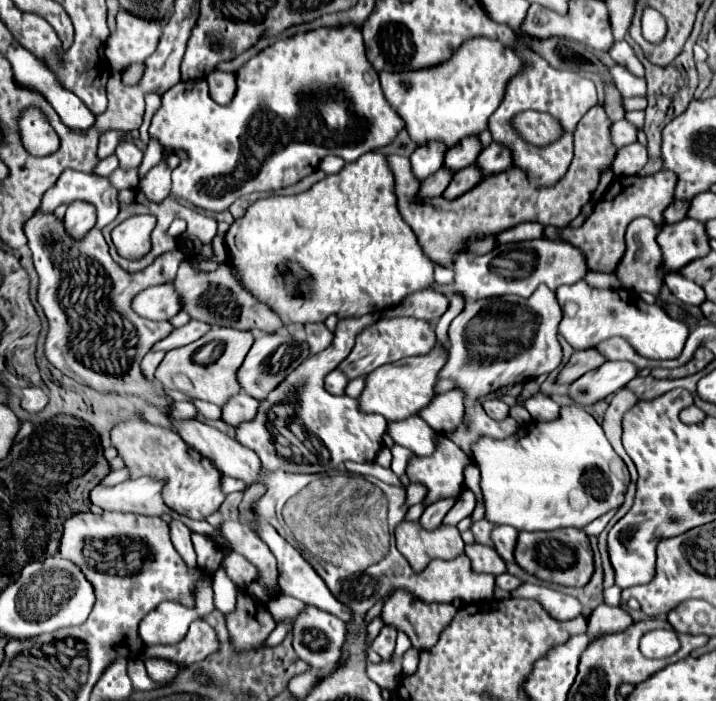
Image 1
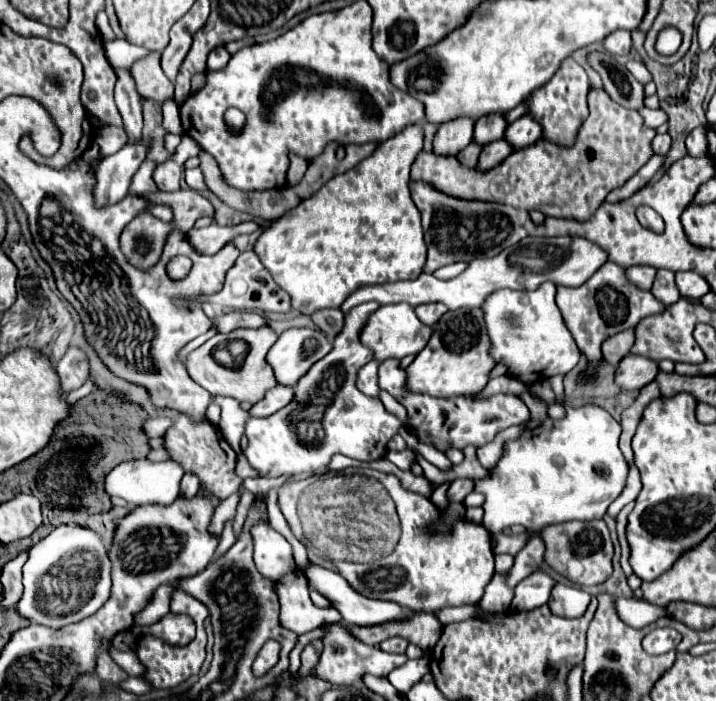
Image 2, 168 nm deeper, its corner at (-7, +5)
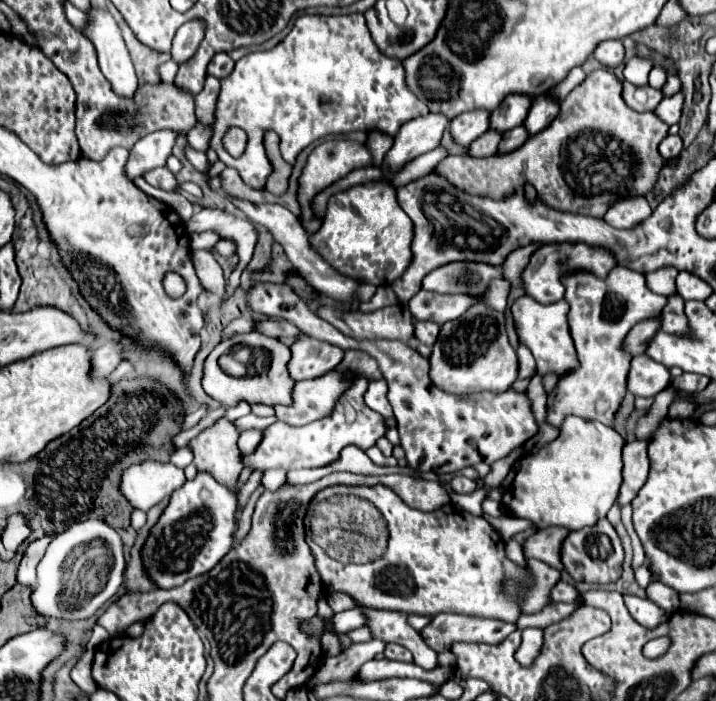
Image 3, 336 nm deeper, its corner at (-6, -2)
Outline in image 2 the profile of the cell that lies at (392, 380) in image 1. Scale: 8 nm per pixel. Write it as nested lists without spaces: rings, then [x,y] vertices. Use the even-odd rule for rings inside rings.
[[[481,309],[447,311],[435,325],[427,347],[415,355],[411,365],[405,367],[407,389],[411,389],[411,393],[427,393],[431,397],[477,393],[487,383],[487,373],[495,365],[487,351],[489,337],[483,325]]]

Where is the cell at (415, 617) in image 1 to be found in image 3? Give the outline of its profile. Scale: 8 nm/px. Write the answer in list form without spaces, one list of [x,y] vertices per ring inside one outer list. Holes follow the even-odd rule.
[[[370,640],[370,642],[352,644],[348,650],[344,650],[338,656],[324,658],[316,670],[318,684],[348,680],[350,676],[354,676],[354,672],[358,672],[358,668],[366,660],[372,660],[380,652],[384,652],[384,642],[382,640]]]

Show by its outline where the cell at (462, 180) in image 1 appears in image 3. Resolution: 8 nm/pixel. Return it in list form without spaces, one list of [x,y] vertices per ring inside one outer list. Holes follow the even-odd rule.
[[[520,124],[520,126],[516,126],[516,128],[508,130],[508,132],[504,132],[498,152],[512,152],[512,150],[520,148],[520,146],[522,146],[526,140],[528,140],[526,126],[524,126],[524,124]]]

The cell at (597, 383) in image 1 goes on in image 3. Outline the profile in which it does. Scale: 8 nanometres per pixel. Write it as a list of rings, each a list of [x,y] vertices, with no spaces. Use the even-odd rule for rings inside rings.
[[[634,356],[628,376],[628,392],[634,396],[650,398],[656,396],[660,390],[668,388],[672,382],[670,370],[654,360],[650,356]]]

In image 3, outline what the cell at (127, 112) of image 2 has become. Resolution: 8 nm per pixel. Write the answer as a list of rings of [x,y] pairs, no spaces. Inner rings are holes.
[[[90,6],[88,10],[88,22],[86,26],[82,28],[82,34],[94,44],[96,48],[96,54],[98,54],[98,64],[100,64],[100,70],[102,74],[108,78],[108,82],[112,84],[114,92],[118,96],[124,96],[124,98],[132,98],[136,88],[138,88],[138,80],[136,80],[136,72],[134,72],[134,66],[132,66],[132,60],[130,60],[130,54],[128,54],[128,48],[122,40],[122,32],[116,24],[116,20],[102,8],[96,8],[96,6]]]

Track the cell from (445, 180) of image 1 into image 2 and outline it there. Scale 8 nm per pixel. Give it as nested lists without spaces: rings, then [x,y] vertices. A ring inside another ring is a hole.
[[[471,143],[471,145],[467,145],[457,157],[459,157],[467,167],[475,167],[475,165],[477,165],[477,157],[479,157],[479,153],[481,153],[481,147],[475,145],[475,143]]]

